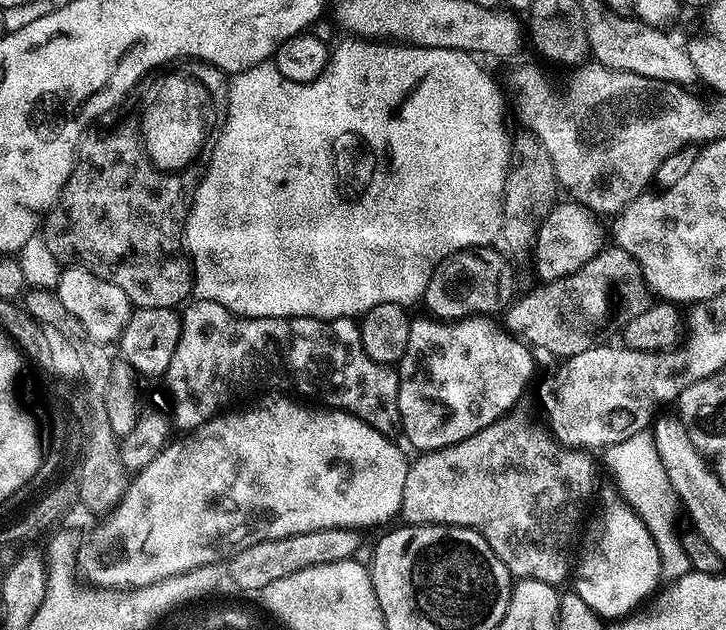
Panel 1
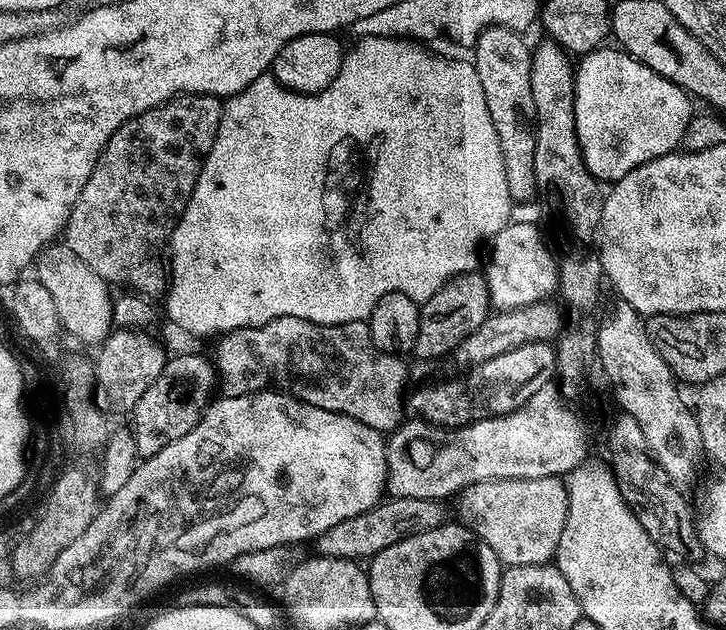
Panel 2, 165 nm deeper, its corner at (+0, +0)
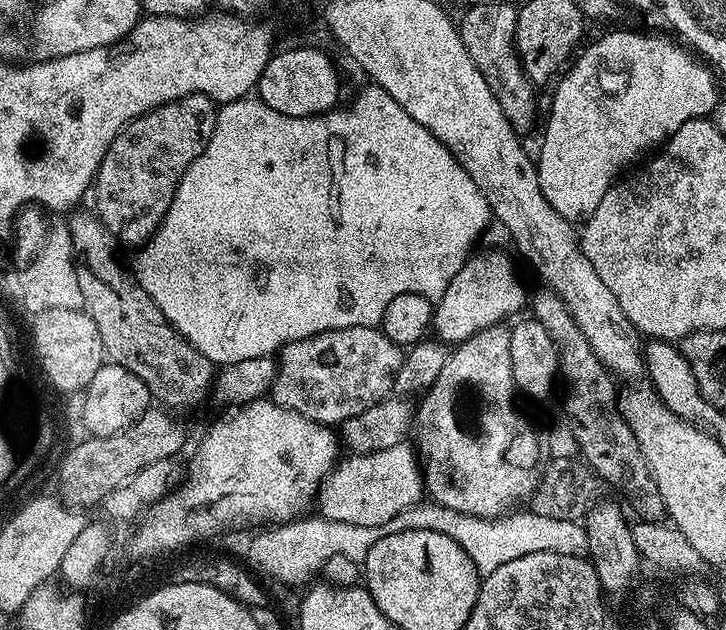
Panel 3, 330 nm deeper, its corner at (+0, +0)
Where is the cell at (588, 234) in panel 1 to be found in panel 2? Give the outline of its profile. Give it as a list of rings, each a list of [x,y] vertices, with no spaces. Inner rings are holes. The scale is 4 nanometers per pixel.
[[[518,220],[509,222],[492,237],[488,269],[483,269],[482,272],[484,281],[488,284],[492,308],[500,312],[517,311],[522,307],[547,301],[557,291],[560,282],[557,257],[552,257],[539,230],[524,220]]]

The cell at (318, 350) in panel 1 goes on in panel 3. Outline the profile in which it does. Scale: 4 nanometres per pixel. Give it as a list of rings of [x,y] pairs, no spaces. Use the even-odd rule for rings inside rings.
[[[379,327],[330,328],[322,334],[290,342],[280,349],[270,399],[278,406],[294,410],[319,424],[339,426],[354,418],[354,414],[362,414],[362,410],[374,406],[392,392],[392,383],[402,366],[404,354],[405,349],[390,342],[390,338],[386,338]]]

